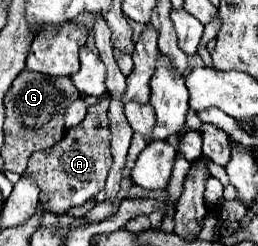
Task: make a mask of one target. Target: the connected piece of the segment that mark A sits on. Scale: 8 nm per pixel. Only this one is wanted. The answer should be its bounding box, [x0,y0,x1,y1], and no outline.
[27,97,113,215]

